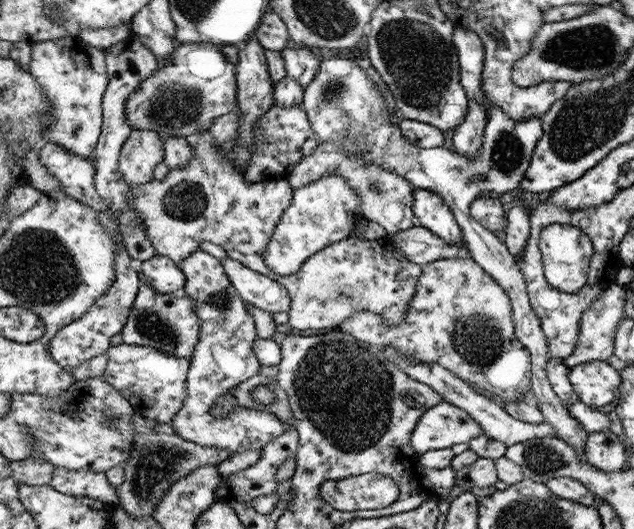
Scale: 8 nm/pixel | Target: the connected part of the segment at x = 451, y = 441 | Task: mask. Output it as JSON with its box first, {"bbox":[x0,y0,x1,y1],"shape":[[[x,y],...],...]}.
{"bbox":[411,401,484,455],"shape":[[[443,401],[422,414],[411,432],[411,445],[420,455],[430,450],[451,449],[481,434],[484,429],[466,409]]]}

